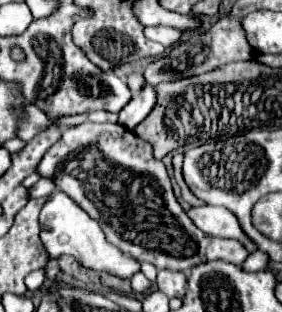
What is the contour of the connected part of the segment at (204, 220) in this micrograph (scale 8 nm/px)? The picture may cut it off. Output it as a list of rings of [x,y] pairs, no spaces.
[[[200,206],[200,208],[186,210],[186,214],[204,234],[220,236],[220,238],[234,238],[242,242],[242,246],[246,246],[248,252],[256,250],[256,244],[242,232],[238,218],[230,210],[218,208],[218,206]]]

